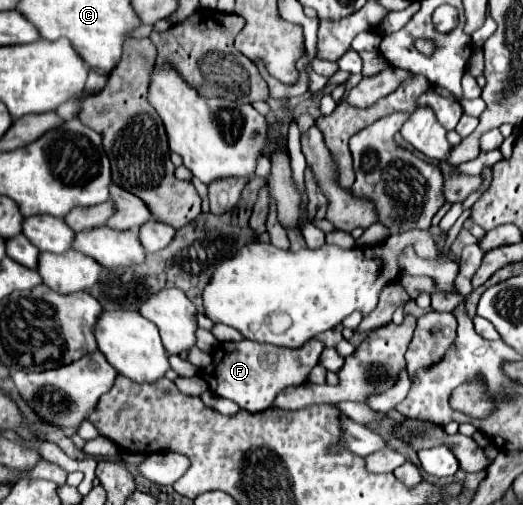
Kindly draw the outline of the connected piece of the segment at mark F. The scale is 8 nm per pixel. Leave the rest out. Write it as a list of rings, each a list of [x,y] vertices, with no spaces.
[[[249,339],[239,343],[221,343],[213,351],[211,371],[207,375],[203,373],[201,377],[209,383],[209,389],[219,397],[235,401],[245,411],[259,413],[273,405],[273,399],[281,389],[305,383],[309,371],[319,363],[323,347],[325,345],[315,339],[311,339],[307,345],[299,349],[287,349]]]

